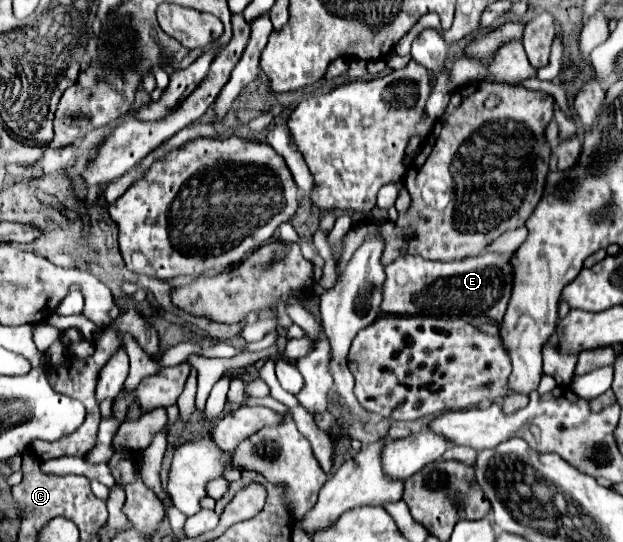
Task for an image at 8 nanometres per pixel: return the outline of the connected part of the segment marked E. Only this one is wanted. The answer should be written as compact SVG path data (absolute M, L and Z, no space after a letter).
M484 252L480 256L454 260L454 262L432 262L424 260L420 256L400 256L386 268L386 282L384 282L384 302L382 310L388 314L424 314L424 316L486 316L494 322L500 322L504 318L508 300L510 300L510 264L506 256Z

